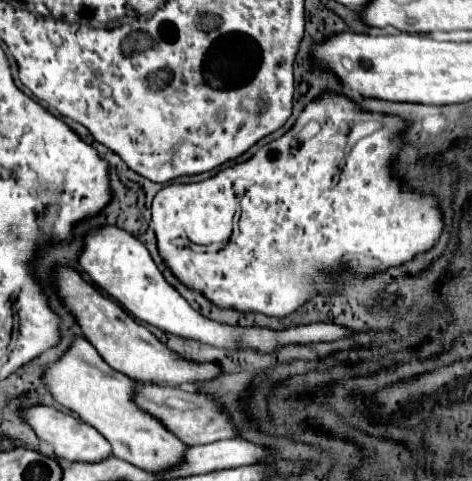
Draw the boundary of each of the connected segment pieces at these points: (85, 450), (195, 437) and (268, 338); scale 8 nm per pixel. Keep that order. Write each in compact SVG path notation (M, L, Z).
M39 404L39 406L31 406L31 408L23 408L19 414L25 420L25 424L29 424L33 428L37 438L51 444L55 454L63 460L93 462L93 460L103 460L107 454L111 454L109 442L99 432L93 432L93 428L89 428L89 424L85 424L85 422L65 414L65 412L59 412L53 406L41 406Z
M135 380L135 394L133 394L135 404L157 418L169 432L173 432L183 444L187 446L197 446L197 444L211 444L223 438L235 438L237 430L231 426L229 418L219 412L217 402L199 392L187 392L179 386L163 386L163 384L145 384Z
M97 226L85 232L85 246L81 254L77 256L79 268L93 280L95 286L105 290L111 298L115 298L131 316L135 316L141 322L147 322L151 326L157 326L165 332L175 332L185 338L201 340L205 344L217 346L217 348L253 348L257 352L269 354L279 344L309 344L309 342L323 342L323 340L339 340L349 334L347 328L337 324L307 324L289 328L283 332L267 330L267 328L241 328L241 326L227 326L213 320L203 318L199 312L195 312L187 300L163 278L161 270L153 262L149 250L139 242L135 236L131 236L127 230L117 226Z

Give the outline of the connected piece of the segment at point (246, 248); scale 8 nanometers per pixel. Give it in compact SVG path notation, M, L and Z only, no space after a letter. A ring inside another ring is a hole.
M325 94L323 98L315 100L313 104L309 104L303 110L301 118L297 118L295 126L287 134L283 134L281 138L263 146L251 158L253 170L259 174L259 178L249 176L245 170L247 162L243 162L243 164L235 164L235 166L219 172L211 180L205 180L199 184L167 184L163 190L159 190L153 200L153 228L157 234L161 258L165 260L165 264L171 268L171 272L179 280L183 280L195 292L201 292L203 296L207 296L217 306L229 306L229 308L237 308L241 312L261 312L267 316L281 318L281 316L295 312L295 308L305 304L307 298L311 298L315 292L331 292L331 280L325 274L329 268L339 268L339 266L347 264L349 270L355 274L375 274L375 272L387 270L389 266L399 266L421 252L427 252L429 248L433 248L439 234L443 232L443 220L441 220L437 204L431 196L419 196L411 188L397 184L397 178L393 176L393 170L391 170L391 162L395 160L395 152L399 152L399 146L401 146L399 134L401 134L401 124L397 124L397 120L393 120L393 116L361 112L357 108L357 104L353 104L349 98ZM371 120L377 120L375 132L369 130L365 138L351 136L351 132L355 130L357 124L369 124Z

